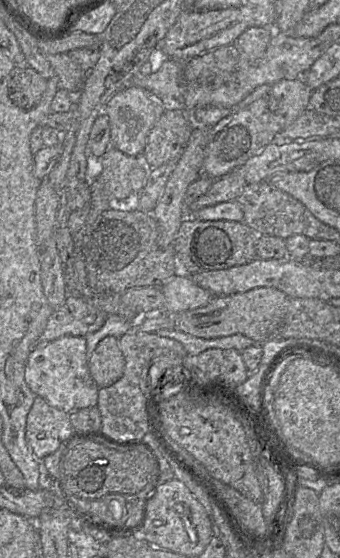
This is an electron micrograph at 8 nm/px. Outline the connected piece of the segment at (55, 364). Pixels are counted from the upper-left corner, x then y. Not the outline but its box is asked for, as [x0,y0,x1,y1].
[24,336,99,413]

